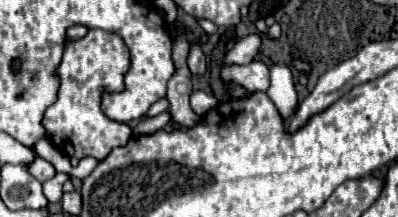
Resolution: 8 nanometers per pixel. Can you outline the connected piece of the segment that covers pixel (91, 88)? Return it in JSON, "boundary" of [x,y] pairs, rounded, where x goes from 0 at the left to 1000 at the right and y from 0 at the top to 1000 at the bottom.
{"boundary":[[[221,138],[221,157],[201,184],[166,184],[156,286],[141,313],[141,350],[151,369],[146,452],[111,516],[106,581],[116,627],[176,728],[216,728],[231,719],[241,737],[261,737],[286,673],[312,673],[332,636],[332,590],[312,562],[276,553],[256,516],[256,442],[296,433],[312,415],[312,341],[327,304],[322,212],[296,157],[261,138]]]}

